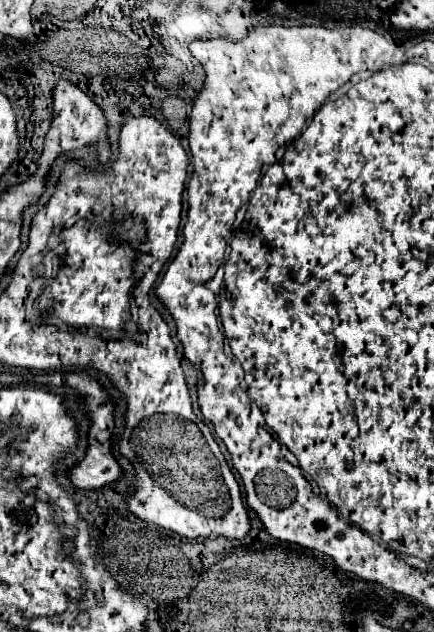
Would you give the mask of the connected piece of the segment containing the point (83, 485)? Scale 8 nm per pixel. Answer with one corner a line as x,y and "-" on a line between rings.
108,429
106,439
90,439
90,447
82,463
72,469
72,483
80,489
102,489
122,477
122,467
112,455
110,447
112,431

